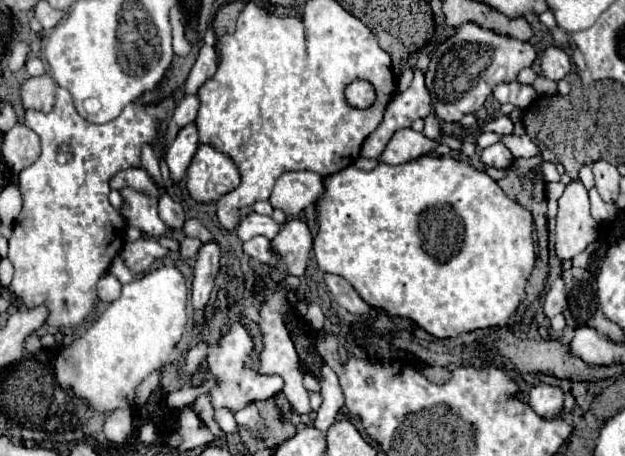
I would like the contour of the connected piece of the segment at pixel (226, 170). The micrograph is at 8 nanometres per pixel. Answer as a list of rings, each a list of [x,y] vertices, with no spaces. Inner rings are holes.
[[[200,145],[188,167],[186,187],[192,199],[198,203],[214,203],[218,197],[236,189],[238,185],[240,173],[234,161],[216,151],[212,145]]]

